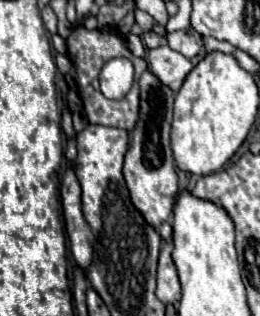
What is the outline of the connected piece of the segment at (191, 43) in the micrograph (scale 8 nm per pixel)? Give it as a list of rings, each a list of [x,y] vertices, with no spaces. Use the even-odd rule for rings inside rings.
[[[188,29],[186,31],[174,31],[174,33],[168,33],[166,39],[168,39],[170,49],[182,53],[188,59],[196,57],[202,51],[202,37],[198,37],[196,31],[194,33],[190,33]]]

